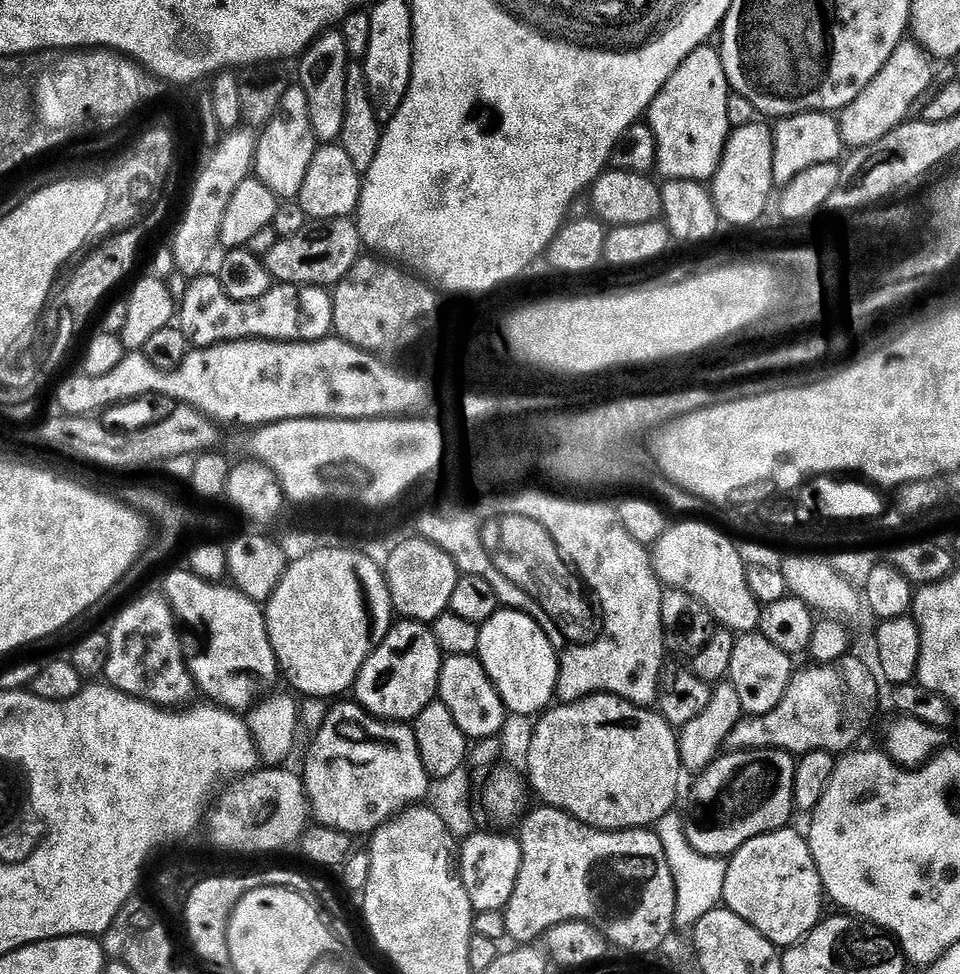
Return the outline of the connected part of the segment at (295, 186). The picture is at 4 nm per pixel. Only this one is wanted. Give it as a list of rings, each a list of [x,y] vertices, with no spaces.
[[[288,86],[277,112],[272,120],[263,127],[256,141],[255,179],[261,180],[281,201],[295,201],[302,190],[302,182],[306,182],[306,170],[310,170],[310,162],[314,158],[317,147],[318,141],[310,126],[310,106],[306,103],[306,90],[302,90],[298,86]]]

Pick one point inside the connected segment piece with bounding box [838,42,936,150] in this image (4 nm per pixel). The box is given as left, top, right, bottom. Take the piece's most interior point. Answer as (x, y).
(885, 104)

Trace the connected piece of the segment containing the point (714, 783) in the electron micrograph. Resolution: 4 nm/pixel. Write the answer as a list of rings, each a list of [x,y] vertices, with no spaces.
[[[749,748],[747,750],[732,750],[716,757],[705,772],[699,773],[696,780],[696,800],[704,807],[708,821],[701,828],[691,829],[688,840],[698,850],[707,856],[721,858],[731,857],[743,844],[758,838],[767,832],[776,832],[779,828],[789,827],[788,820],[796,808],[794,798],[794,774],[796,773],[797,757],[781,748]]]

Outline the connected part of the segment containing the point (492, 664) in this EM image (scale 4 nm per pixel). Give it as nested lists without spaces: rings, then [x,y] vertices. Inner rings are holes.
[[[498,610],[486,623],[480,625],[476,656],[511,715],[513,712],[516,716],[535,717],[543,713],[556,696],[560,673],[558,648],[552,645],[551,638],[544,633],[543,626],[536,619],[535,615]]]

